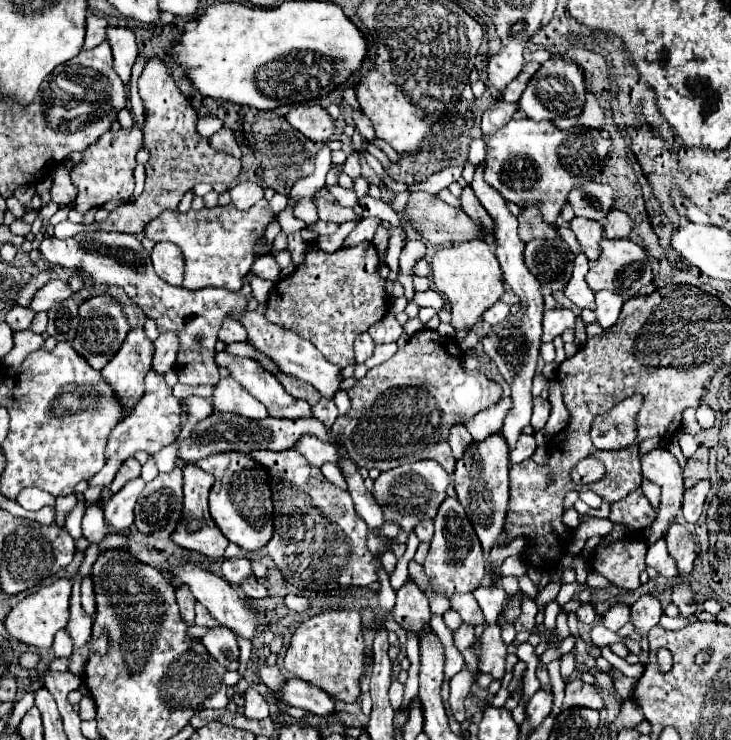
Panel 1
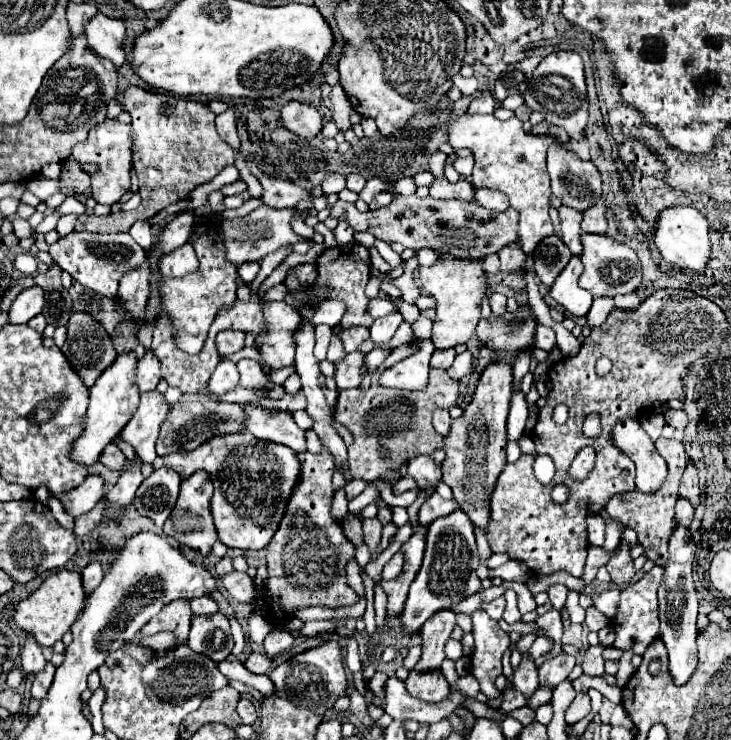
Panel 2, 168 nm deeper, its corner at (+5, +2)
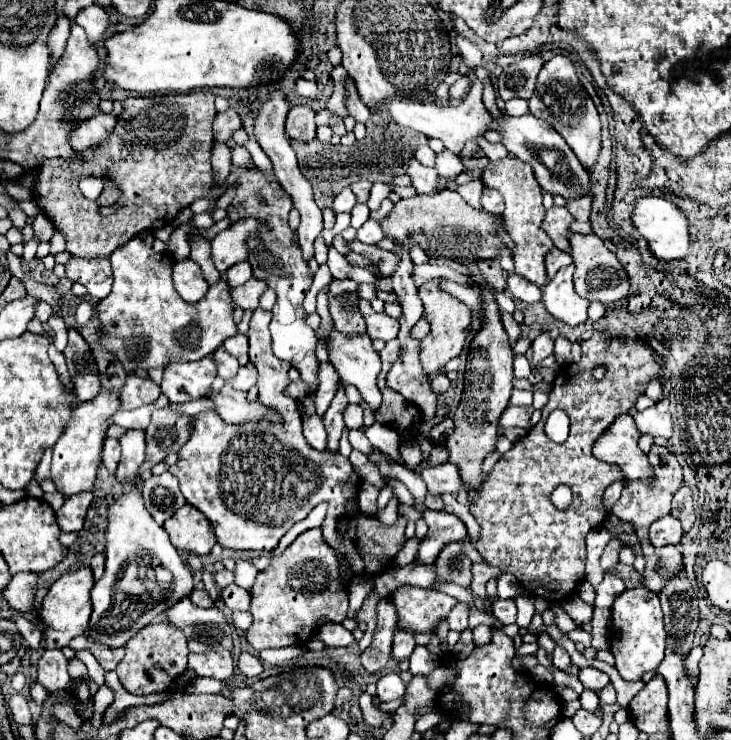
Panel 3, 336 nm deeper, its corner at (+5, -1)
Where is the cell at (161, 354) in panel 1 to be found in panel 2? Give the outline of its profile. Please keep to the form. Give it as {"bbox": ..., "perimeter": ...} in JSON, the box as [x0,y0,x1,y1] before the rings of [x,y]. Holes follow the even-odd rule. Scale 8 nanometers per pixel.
{"bbox":[137,349,161,391],"perimeter":[[[149,349],[137,365],[137,385],[141,391],[153,391],[161,379],[161,361],[153,357],[153,351]]]}

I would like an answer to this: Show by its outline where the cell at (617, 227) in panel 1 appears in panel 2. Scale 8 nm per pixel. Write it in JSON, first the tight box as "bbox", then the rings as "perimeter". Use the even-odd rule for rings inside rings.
{"bbox":[581,201,607,233],"perimeter":[[[597,201],[591,209],[587,209],[583,213],[583,221],[581,221],[581,229],[585,233],[605,233],[607,231],[607,217],[605,217],[605,203]]]}

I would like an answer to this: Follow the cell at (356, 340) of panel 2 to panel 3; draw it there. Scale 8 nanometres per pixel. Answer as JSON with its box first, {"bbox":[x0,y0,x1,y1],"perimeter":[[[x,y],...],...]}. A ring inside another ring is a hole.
{"bbox":[329,292,365,334],"perimeter":[[[343,292],[335,298],[331,298],[329,300],[329,312],[331,312],[335,326],[341,332],[347,332],[347,334],[365,332],[365,320],[359,312],[359,298],[353,292],[347,292],[347,294]]]}

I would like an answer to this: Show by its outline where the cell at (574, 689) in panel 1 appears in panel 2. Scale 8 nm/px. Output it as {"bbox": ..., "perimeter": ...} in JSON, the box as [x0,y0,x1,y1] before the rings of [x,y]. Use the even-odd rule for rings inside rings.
{"bbox":[565,693,591,723],"perimeter":[[[577,693],[577,697],[573,699],[573,703],[569,705],[569,709],[565,711],[565,721],[567,723],[577,723],[583,717],[587,717],[591,713],[591,699],[587,693]]]}

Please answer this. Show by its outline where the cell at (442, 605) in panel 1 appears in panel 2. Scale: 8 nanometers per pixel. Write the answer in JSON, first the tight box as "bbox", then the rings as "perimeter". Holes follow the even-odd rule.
{"bbox":[415,609,455,671],"perimeter":[[[441,609],[433,617],[429,617],[421,629],[423,637],[423,655],[419,663],[415,665],[417,671],[429,671],[429,669],[439,669],[445,653],[443,647],[455,627],[455,613],[451,609]]]}

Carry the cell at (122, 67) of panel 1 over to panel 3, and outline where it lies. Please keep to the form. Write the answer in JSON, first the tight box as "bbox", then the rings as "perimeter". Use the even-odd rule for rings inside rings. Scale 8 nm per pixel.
{"bbox":[75,4,109,44],"perimeter":[[[93,4],[91,8],[83,8],[75,16],[75,24],[79,24],[87,32],[87,40],[91,44],[97,44],[109,26],[109,16],[101,6]]]}

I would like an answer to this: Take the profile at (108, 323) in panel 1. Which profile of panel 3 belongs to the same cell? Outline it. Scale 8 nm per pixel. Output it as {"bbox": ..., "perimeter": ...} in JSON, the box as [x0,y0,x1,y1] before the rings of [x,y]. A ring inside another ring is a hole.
{"bbox":[65,330,101,402],"perimeter":[[[69,330],[65,360],[67,360],[71,380],[75,384],[75,396],[81,402],[93,400],[101,392],[101,378],[97,372],[97,364],[89,352],[89,346],[77,330]]]}

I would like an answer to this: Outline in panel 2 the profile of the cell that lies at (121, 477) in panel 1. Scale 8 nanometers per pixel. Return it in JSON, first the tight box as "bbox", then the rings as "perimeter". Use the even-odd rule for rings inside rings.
{"bbox":[101,443,127,471],"perimeter":[[[109,443],[109,445],[105,447],[103,455],[101,455],[101,463],[103,463],[107,469],[111,469],[111,471],[119,471],[119,469],[123,469],[125,461],[127,461],[125,455],[123,455],[121,449],[119,449],[117,445],[113,445],[113,443]]]}

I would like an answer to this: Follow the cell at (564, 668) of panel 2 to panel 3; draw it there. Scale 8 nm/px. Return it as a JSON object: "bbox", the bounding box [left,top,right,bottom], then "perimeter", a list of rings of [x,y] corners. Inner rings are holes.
{"bbox":[553,646,571,670],"perimeter":[[[555,646],[555,650],[553,650],[553,664],[559,668],[559,670],[565,670],[569,664],[571,664],[571,658],[569,658],[569,652],[565,650],[565,648],[561,648],[561,646]]]}

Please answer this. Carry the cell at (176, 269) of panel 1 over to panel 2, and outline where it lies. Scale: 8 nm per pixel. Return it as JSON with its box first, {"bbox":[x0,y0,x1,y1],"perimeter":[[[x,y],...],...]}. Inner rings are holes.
{"bbox":[159,243,197,277],"perimeter":[[[187,243],[181,249],[175,249],[173,253],[165,253],[159,259],[159,269],[163,277],[183,277],[187,273],[197,271],[197,255],[193,247]]]}

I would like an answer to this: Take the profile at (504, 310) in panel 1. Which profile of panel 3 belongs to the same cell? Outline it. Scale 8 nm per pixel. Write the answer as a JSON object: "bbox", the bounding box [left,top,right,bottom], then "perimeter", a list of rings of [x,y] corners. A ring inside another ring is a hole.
{"bbox":[501,312,521,344],"perimeter":[[[501,312],[501,320],[503,320],[505,332],[507,332],[507,336],[509,336],[509,342],[515,344],[515,342],[521,338],[521,326],[519,326],[519,324],[513,320],[513,316],[507,314],[507,312]]]}

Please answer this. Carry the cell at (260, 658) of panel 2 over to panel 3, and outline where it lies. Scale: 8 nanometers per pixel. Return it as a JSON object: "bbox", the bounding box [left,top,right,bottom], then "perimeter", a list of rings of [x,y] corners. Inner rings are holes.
{"bbox":[237,652,263,678],"perimeter":[[[241,652],[239,658],[237,658],[237,668],[241,670],[243,676],[255,678],[255,676],[261,674],[263,664],[261,664],[261,660],[259,660],[257,656],[253,656],[253,654],[249,654],[249,652]]]}

